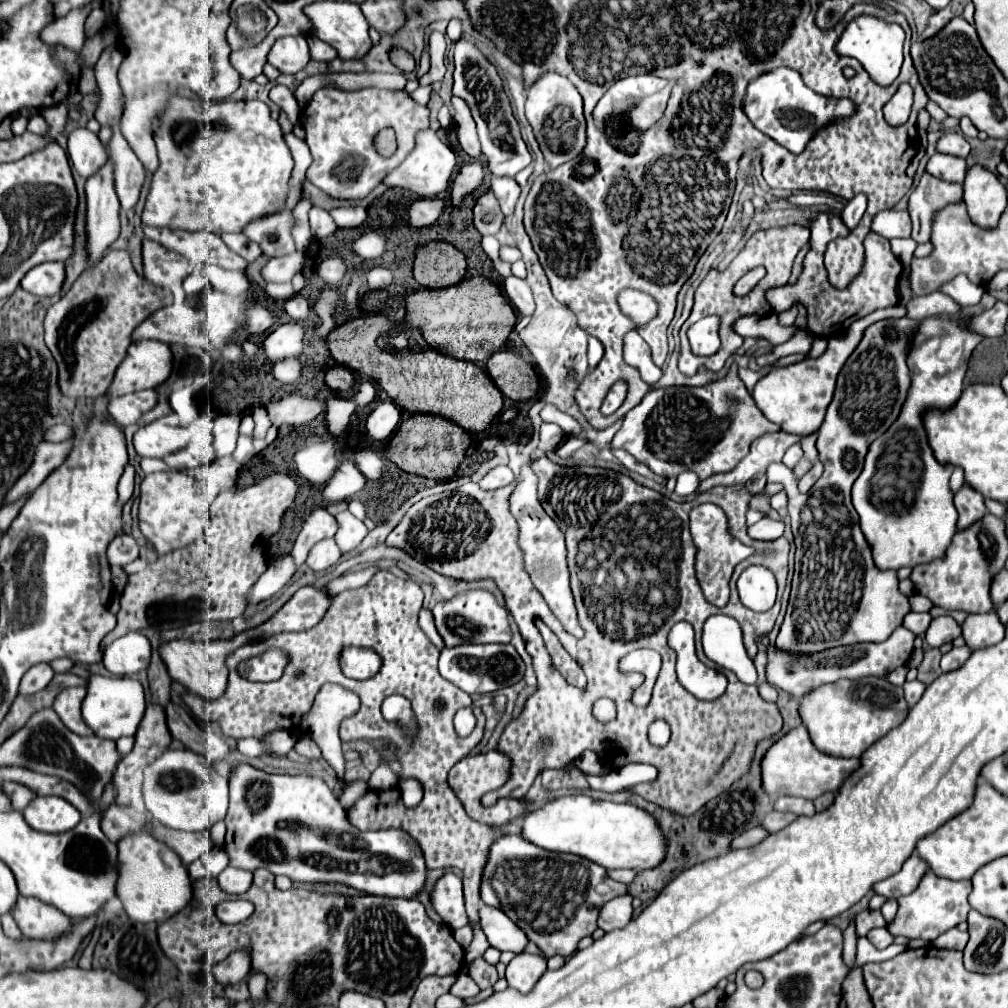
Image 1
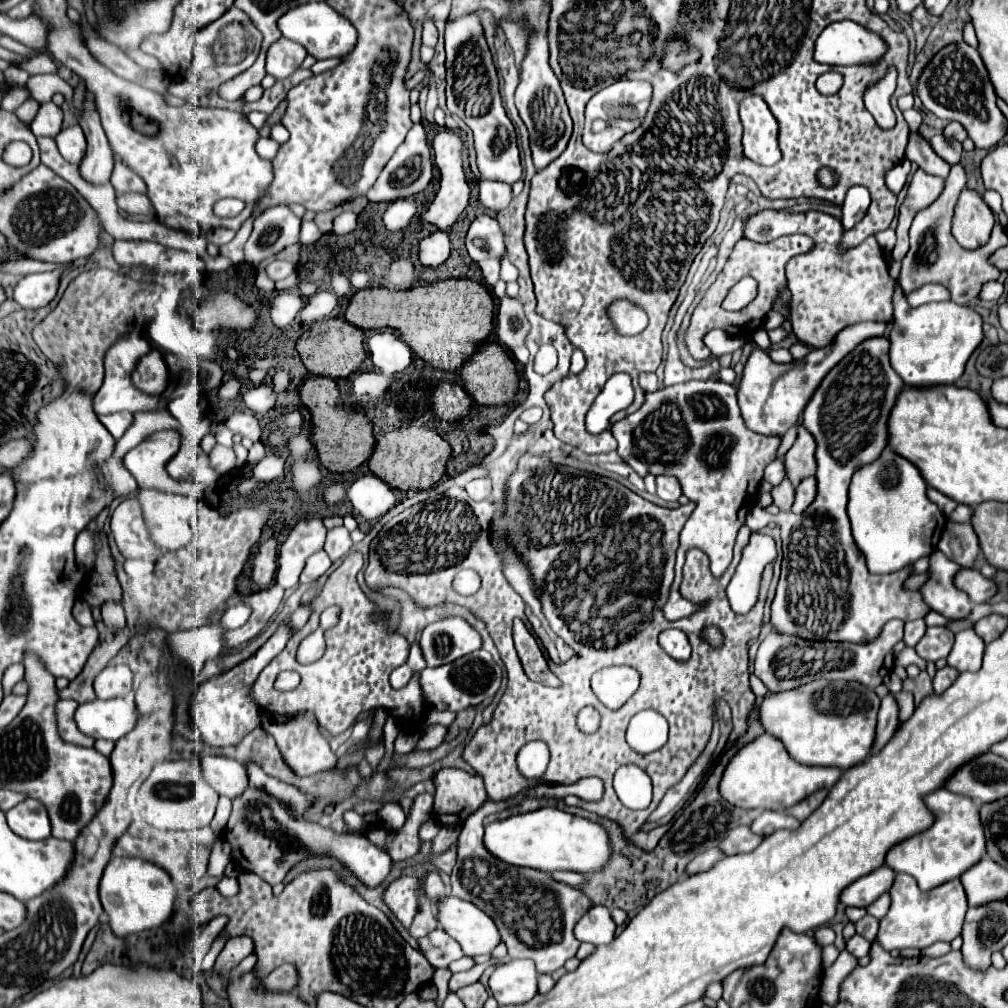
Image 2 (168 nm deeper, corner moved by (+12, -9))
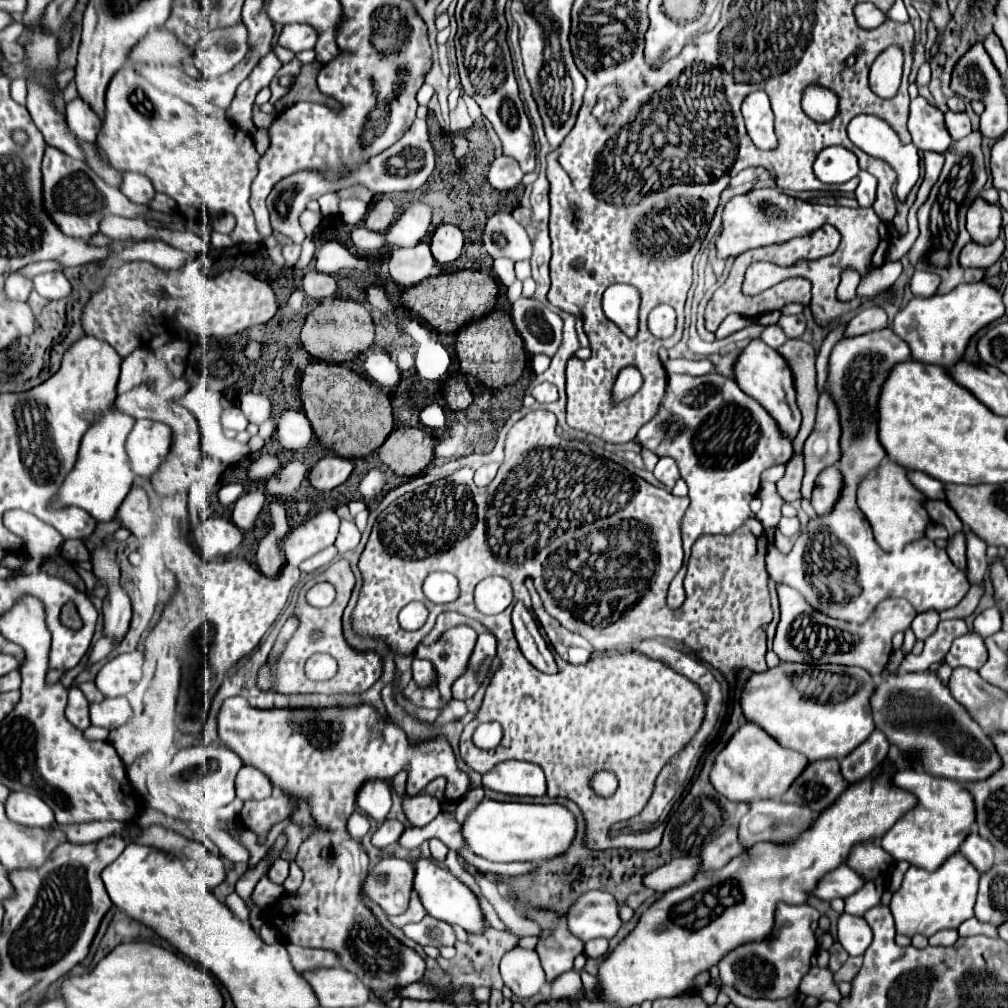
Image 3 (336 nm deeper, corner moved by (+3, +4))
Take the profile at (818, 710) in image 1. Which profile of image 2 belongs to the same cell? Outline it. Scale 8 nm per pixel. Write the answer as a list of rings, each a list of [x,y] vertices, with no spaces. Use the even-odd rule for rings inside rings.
[[[814,680],[802,688],[770,694],[760,706],[766,732],[784,742],[788,754],[806,766],[838,766],[842,770],[864,762],[876,740],[880,698],[854,680]]]

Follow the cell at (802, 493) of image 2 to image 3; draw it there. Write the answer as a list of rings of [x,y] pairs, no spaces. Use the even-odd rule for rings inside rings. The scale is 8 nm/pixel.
[[[829,467],[821,473],[821,479],[817,481],[817,487],[813,489],[811,505],[819,515],[827,515],[833,511],[835,503],[841,497],[841,491],[845,487],[845,479],[837,467]]]

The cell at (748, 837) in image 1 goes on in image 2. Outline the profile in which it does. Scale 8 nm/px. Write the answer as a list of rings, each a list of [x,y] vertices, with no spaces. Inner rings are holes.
[[[712,848],[712,850],[706,850],[706,852],[702,852],[700,856],[696,856],[690,864],[688,864],[688,868],[686,868],[686,872],[688,874],[696,874],[696,872],[704,872],[704,870],[708,870],[708,868],[712,868],[718,860],[722,860],[722,858],[726,858],[726,854],[720,850],[720,848]]]

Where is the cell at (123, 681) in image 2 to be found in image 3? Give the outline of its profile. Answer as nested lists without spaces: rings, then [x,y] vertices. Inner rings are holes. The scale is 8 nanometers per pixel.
[[[139,651],[119,655],[111,659],[97,675],[95,685],[103,693],[103,697],[123,697],[135,689],[141,679],[143,655]]]

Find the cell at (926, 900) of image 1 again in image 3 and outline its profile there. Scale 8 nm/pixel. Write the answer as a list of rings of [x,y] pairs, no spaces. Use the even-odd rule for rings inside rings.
[[[961,853],[951,855],[937,871],[909,867],[899,891],[895,891],[889,905],[895,917],[897,933],[907,937],[913,937],[917,933],[931,937],[941,929],[957,929],[965,919],[973,917],[977,883],[979,871]]]

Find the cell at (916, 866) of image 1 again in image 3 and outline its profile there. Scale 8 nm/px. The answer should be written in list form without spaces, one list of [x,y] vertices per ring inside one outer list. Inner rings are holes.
[[[841,865],[829,873],[825,873],[817,885],[813,887],[811,895],[821,899],[821,901],[833,901],[835,897],[849,897],[861,887],[861,877],[849,869],[847,865]]]

